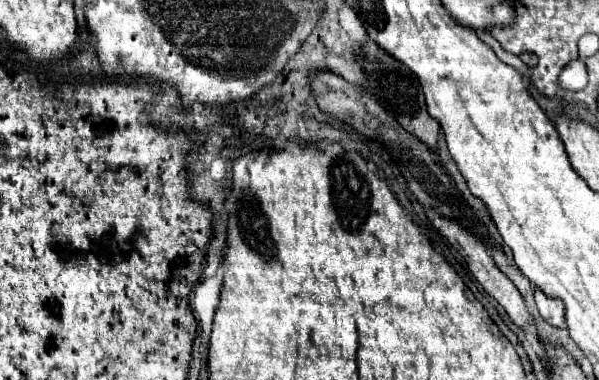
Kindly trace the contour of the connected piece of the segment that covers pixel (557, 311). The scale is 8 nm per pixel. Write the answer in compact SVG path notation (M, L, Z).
M536 289L536 305L538 305L538 311L546 323L550 323L554 327L566 327L564 307L558 299L550 299L540 289Z

